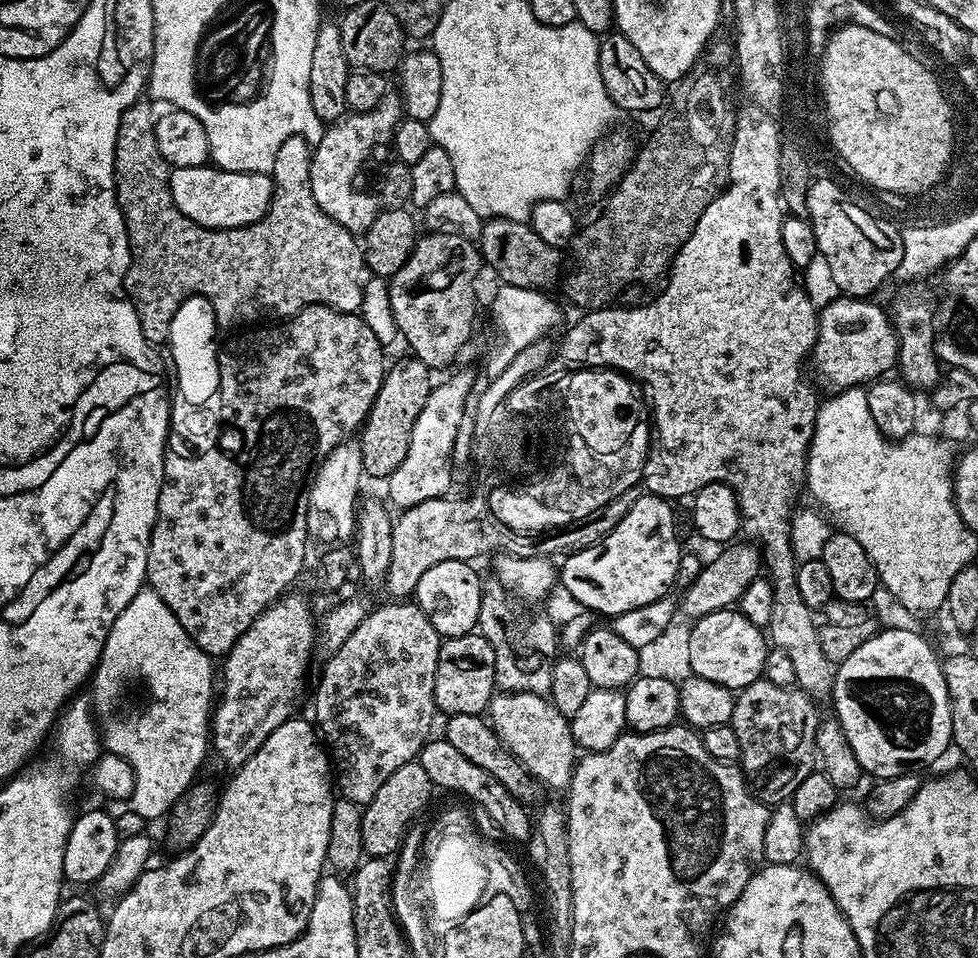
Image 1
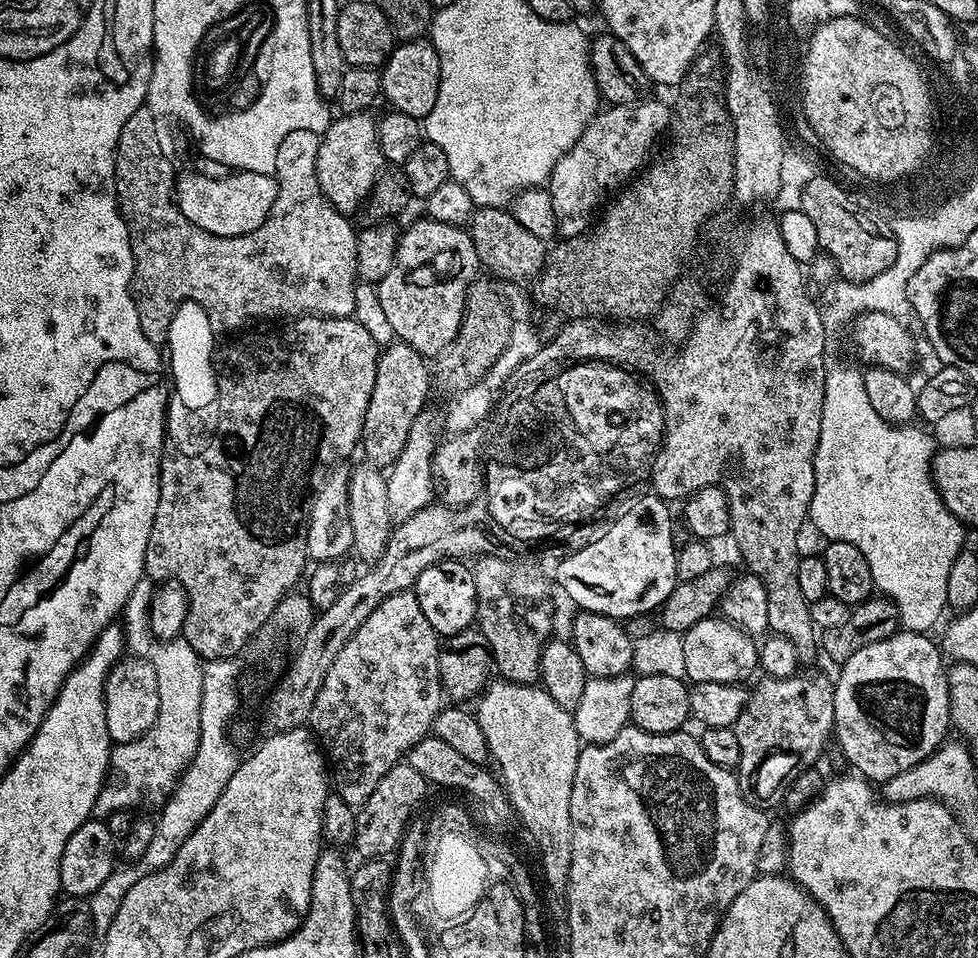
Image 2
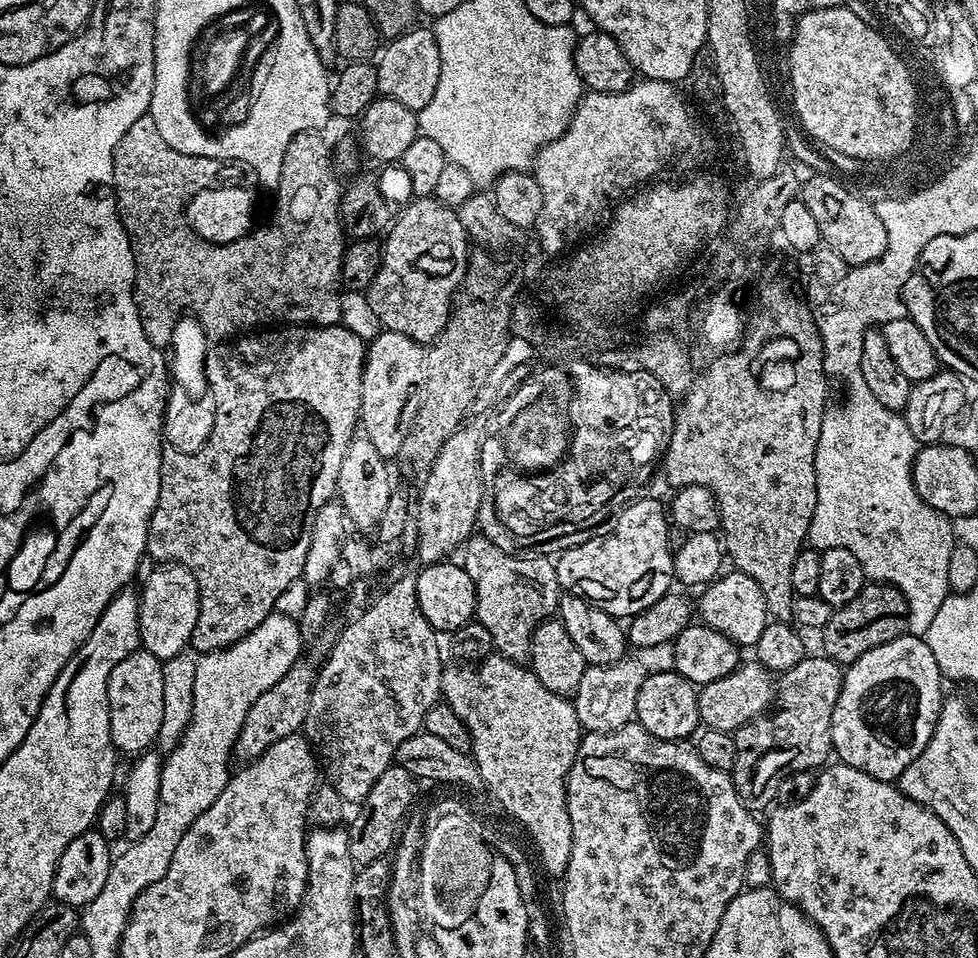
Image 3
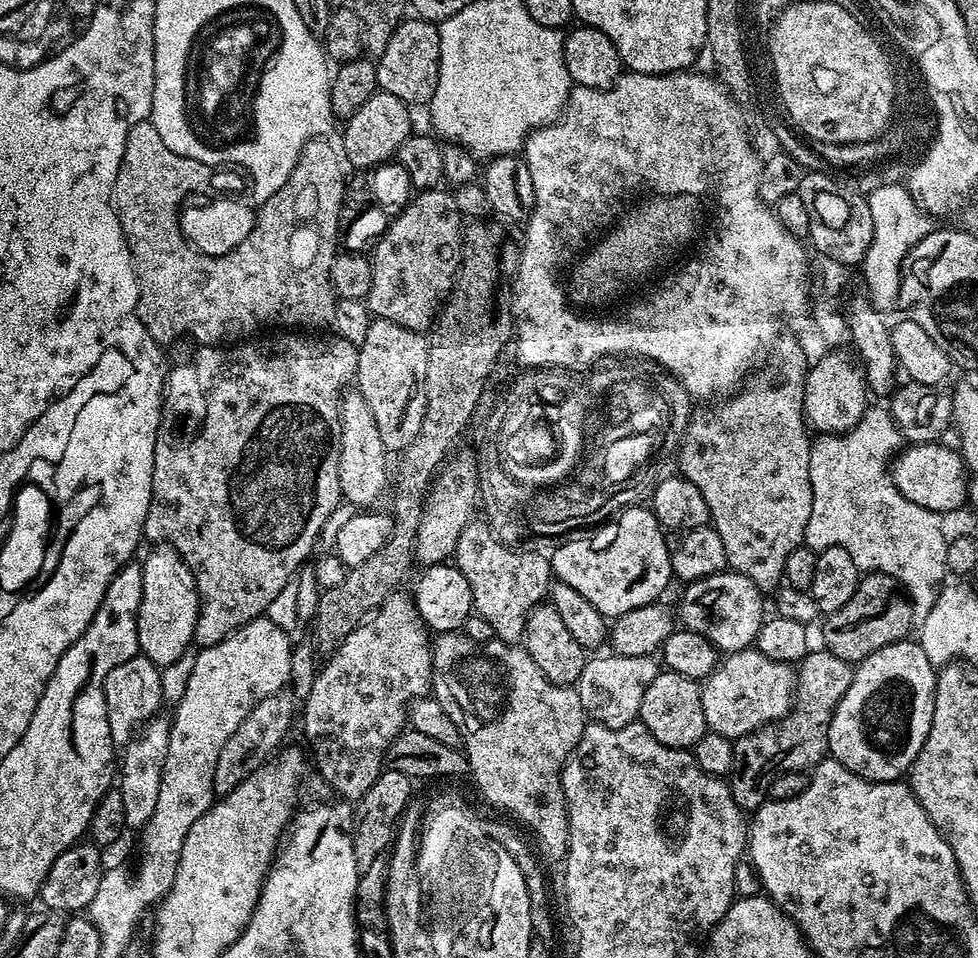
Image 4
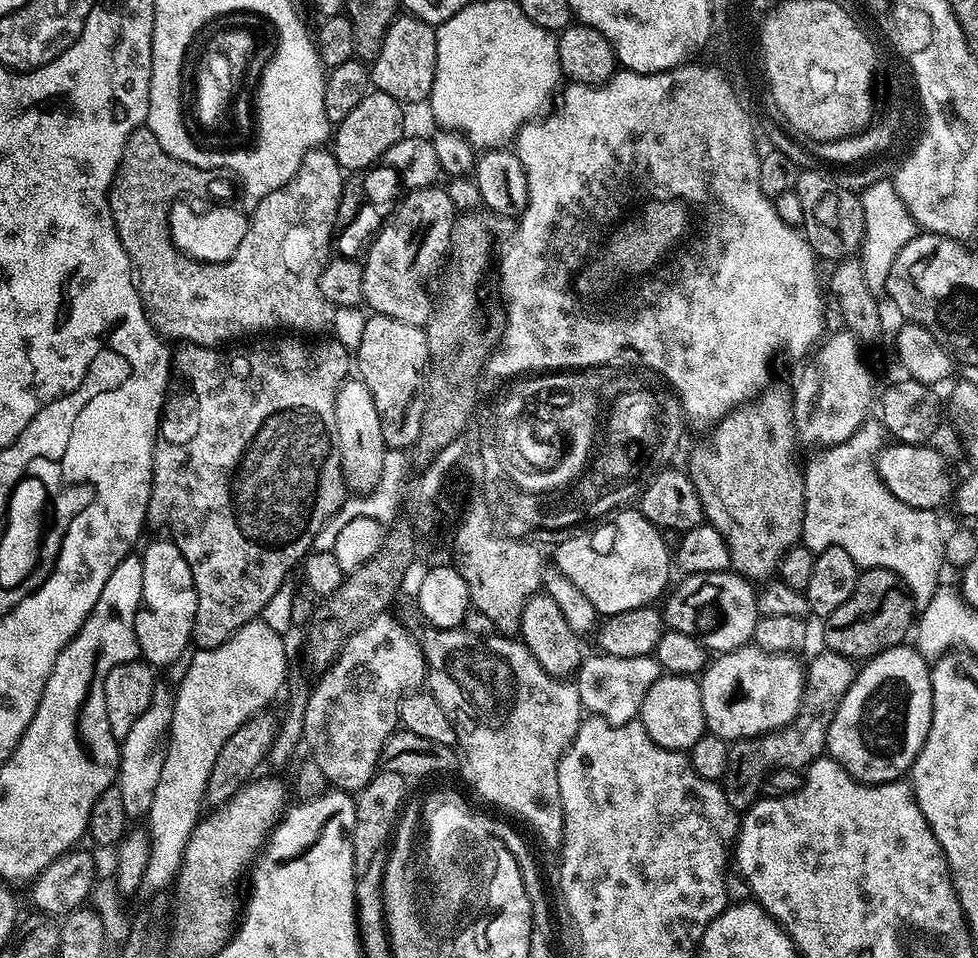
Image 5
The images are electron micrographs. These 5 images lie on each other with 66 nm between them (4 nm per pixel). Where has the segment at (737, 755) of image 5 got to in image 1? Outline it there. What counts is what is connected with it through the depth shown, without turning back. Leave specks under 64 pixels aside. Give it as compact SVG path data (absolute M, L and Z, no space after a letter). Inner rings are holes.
M766 678L755 680L735 693L730 723L734 734L738 734L738 746L742 746L740 764L745 773L756 772L764 783L751 785L753 796L763 804L775 806L791 801L802 778L814 771L816 731L822 719L816 708L817 701L811 700L804 689L774 686Z

